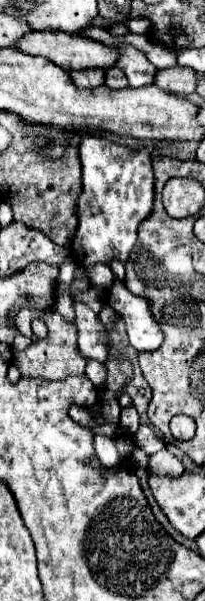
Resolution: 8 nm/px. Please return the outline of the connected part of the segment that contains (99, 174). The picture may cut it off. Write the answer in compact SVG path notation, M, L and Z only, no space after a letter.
M91 134L83 136L79 154L83 164L83 190L77 200L79 226L71 244L73 256L81 266L111 264L115 258L127 262L131 246L137 242L137 226L153 206L151 154L145 148L133 150Z

